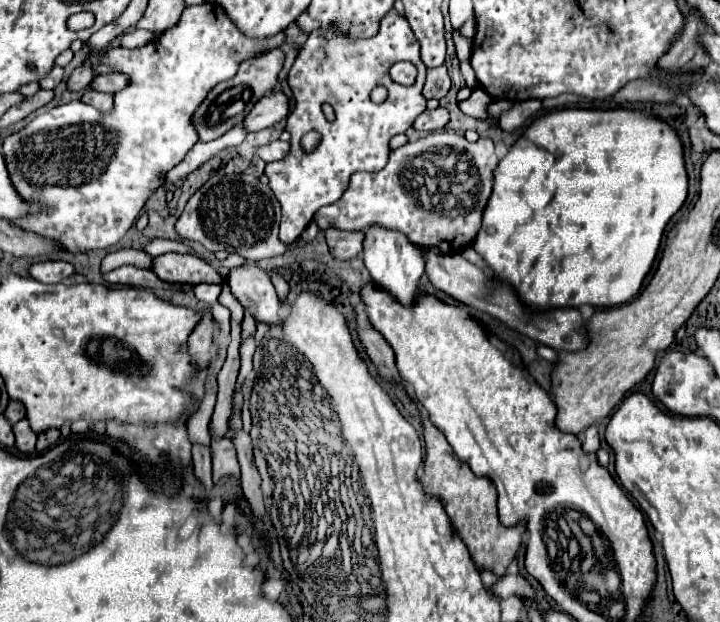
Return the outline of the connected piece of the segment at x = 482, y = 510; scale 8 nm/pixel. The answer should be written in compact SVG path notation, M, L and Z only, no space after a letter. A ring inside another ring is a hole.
M423 413L423 427L425 427L425 449L427 449L423 461L423 475L419 477L423 491L431 497L439 497L441 505L447 511L447 517L455 527L455 533L467 545L477 569L491 571L497 577L501 577L503 573L507 573L507 567L521 545L525 527L501 525L497 517L497 493L493 483L489 479L477 479L469 467L459 467L461 465L459 457L453 457L451 445L445 441L443 433L429 421L427 413Z

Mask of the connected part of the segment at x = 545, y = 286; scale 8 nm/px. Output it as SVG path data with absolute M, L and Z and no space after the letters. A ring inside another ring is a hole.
M621 107L594 108L589 111L562 108L545 114L541 119L535 119L525 128L525 133L520 135L519 141L509 149L509 153L499 161L497 169L493 171L493 193L485 205L483 223L471 247L485 259L485 263L493 271L493 277L497 281L511 285L517 291L523 305L531 309L545 311L545 309L581 307L581 305L593 305L597 309L615 307L629 303L639 293L643 279L657 257L665 225L681 209L685 197L687 197L687 173L683 163L683 147L677 133L667 123L655 119L653 115L627 111L627 108Z

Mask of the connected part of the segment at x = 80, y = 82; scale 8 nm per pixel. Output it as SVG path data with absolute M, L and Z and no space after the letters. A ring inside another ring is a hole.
M85 59L81 67L77 67L71 77L69 77L69 89L71 91L79 91L79 89L85 89L91 81L93 81L95 73L93 73L93 63L91 59Z

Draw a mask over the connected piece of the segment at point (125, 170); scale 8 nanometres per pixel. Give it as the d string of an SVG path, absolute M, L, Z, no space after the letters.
M201 3L185 7L177 25L167 29L159 39L153 39L139 49L113 47L103 55L105 65L117 67L131 77L131 83L115 93L115 109L111 113L99 113L87 103L71 101L33 119L25 129L9 135L3 143L3 157L11 173L11 181L19 187L19 195L27 201L39 201L49 207L49 213L39 217L25 217L25 221L13 221L21 229L35 231L61 241L71 253L105 249L117 243L125 231L133 225L145 201L161 187L161 175L173 169L185 153L197 143L197 133L191 125L191 115L201 105L205 95L221 81L231 79L237 73L239 61L257 57L283 43L283 31L267 41L255 41L245 37L227 17L227 13L215 3Z

